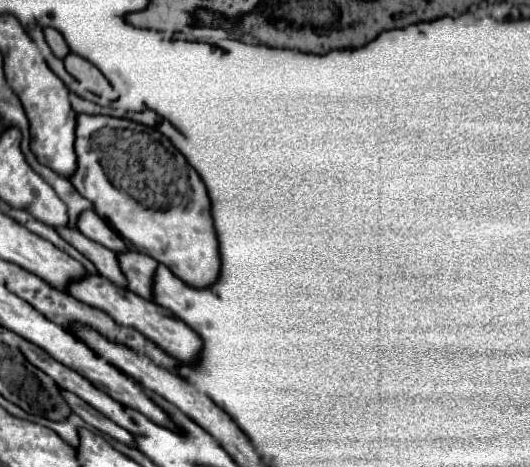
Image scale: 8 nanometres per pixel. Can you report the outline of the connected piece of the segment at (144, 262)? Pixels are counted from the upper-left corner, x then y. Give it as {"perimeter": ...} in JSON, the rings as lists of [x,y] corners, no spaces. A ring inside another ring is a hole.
{"perimeter":[[[130,249],[124,253],[116,253],[116,257],[122,273],[126,275],[128,289],[144,299],[152,299],[152,277],[158,263],[152,257],[146,257],[144,253]]]}

